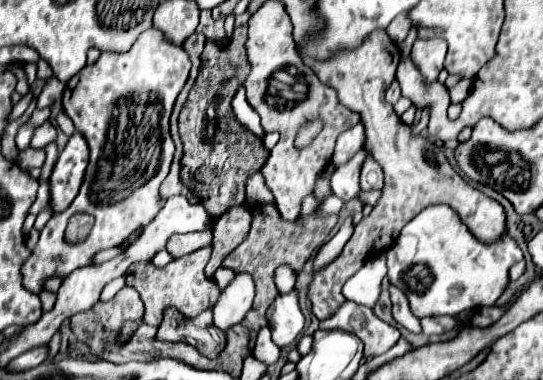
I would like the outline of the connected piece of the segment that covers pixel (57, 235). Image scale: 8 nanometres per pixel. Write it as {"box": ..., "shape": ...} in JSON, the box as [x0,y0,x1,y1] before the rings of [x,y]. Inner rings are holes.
{"box":[22,27,190,293],"shape":[[[150,27],[134,41],[130,51],[126,53],[104,51],[94,65],[86,65],[66,83],[66,89],[62,95],[62,107],[66,115],[74,121],[76,131],[82,133],[84,139],[88,141],[90,163],[88,163],[78,197],[72,201],[72,205],[66,211],[58,215],[54,213],[50,221],[46,223],[46,227],[40,231],[40,241],[22,267],[26,289],[40,293],[44,279],[54,275],[66,277],[70,271],[74,271],[74,267],[90,265],[94,253],[98,253],[100,249],[118,247],[130,233],[134,233],[140,227],[146,227],[150,219],[154,219],[154,215],[160,211],[158,187],[168,175],[172,155],[174,155],[174,141],[170,137],[168,119],[172,113],[172,105],[188,79],[188,71],[190,71],[188,53],[180,45],[168,43],[158,29]],[[74,213],[90,213],[96,219],[88,239],[82,243],[76,243],[80,247],[68,245],[64,241],[66,223]]]}

